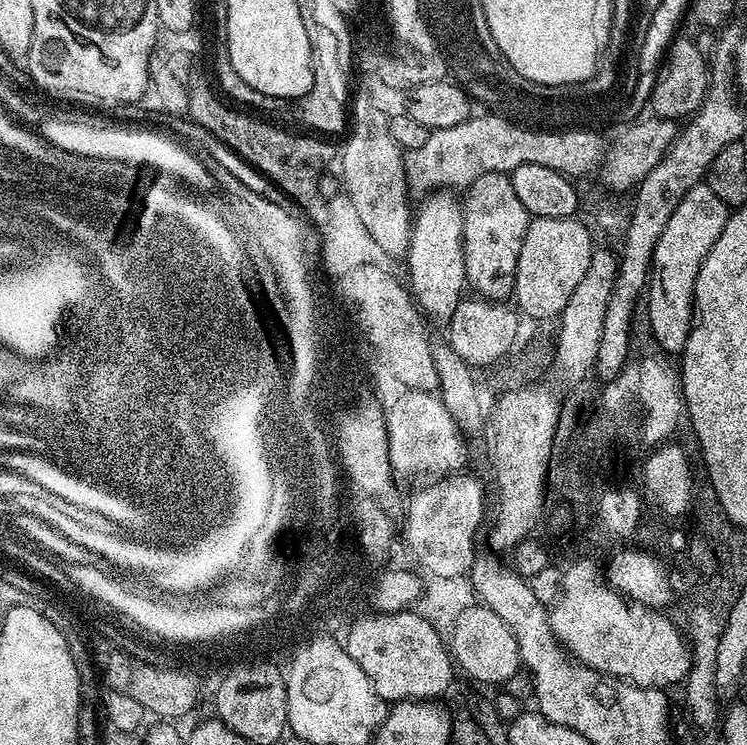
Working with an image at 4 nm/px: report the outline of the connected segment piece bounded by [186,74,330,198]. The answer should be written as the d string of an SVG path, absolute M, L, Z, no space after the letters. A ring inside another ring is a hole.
M192 74L186 83L189 94L189 110L187 115L198 126L205 127L215 138L220 139L230 150L234 151L252 168L256 168L268 182L292 194L299 192L299 197L308 196L322 175L321 164L325 164L330 155L325 144L313 143L312 140L293 139L254 120L244 119L231 109L231 103L225 102L218 95L217 89L204 76Z

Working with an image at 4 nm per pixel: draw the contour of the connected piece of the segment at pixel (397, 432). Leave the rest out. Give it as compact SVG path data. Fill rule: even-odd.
M401 391L401 396L386 408L389 436L389 462L401 485L412 484L423 476L444 478L456 474L468 460L466 439L456 419L439 395L432 392Z

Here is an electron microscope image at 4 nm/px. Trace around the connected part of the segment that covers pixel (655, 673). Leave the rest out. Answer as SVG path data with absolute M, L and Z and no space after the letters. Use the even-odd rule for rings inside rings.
M580 558L577 564L563 569L560 592L548 614L548 625L552 627L556 639L570 656L587 668L603 672L606 676L617 676L619 680L627 680L637 688L668 690L671 684L683 685L692 662L692 653L684 632L663 611L629 603L608 583L601 569L599 572L591 562L591 559Z

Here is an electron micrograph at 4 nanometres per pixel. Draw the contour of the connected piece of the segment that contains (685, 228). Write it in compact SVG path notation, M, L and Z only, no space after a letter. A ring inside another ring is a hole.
M701 182L690 190L690 194L686 194L686 198L682 198L682 202L678 202L678 210L670 214L670 222L666 222L662 238L658 238L646 300L648 296L648 324L652 327L650 336L656 340L661 353L680 354L684 351L694 327L698 270L702 270L702 262L706 254L710 254L710 246L718 242L718 234L722 234L729 215L728 205L708 188L707 183Z

